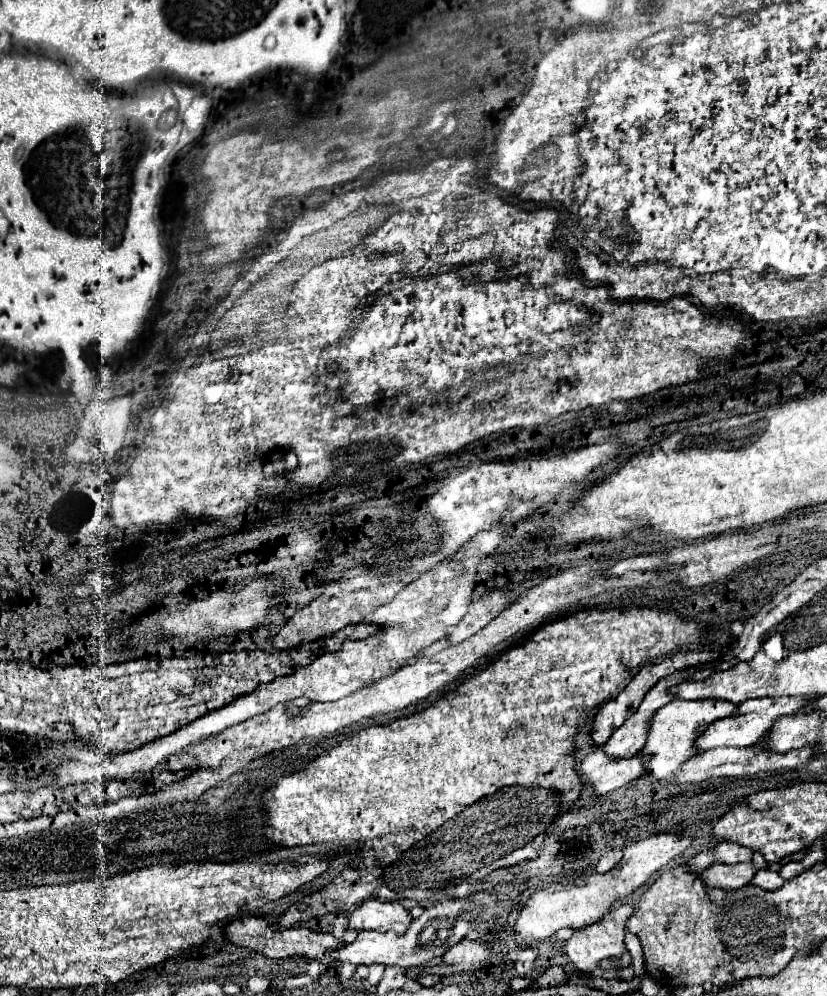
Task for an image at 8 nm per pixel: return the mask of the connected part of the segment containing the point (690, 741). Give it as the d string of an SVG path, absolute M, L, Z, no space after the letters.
M704 698L704 700L672 700L666 706L662 706L652 722L650 734L648 734L648 742L642 748L646 754L650 754L648 760L648 780L660 780L660 778L670 778L672 774L680 772L682 764L694 756L698 756L696 750L696 738L716 720L732 716L738 710L738 704L728 702L728 700L712 700L712 698Z

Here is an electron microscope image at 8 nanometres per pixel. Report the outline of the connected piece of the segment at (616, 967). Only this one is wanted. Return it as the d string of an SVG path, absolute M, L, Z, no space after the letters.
M622 904L612 908L610 914L606 914L600 922L574 930L572 938L564 944L564 950L570 962L578 970L590 972L596 978L618 978L618 972L630 966L630 952L624 946L624 934L626 934L626 922L632 914L634 914L634 908L628 904Z

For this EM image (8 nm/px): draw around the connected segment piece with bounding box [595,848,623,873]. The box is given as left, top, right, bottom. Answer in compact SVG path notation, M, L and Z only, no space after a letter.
M614 849L609 851L608 854L602 856L598 864L595 866L595 870L599 873L606 873L612 868L616 867L623 856L623 851L620 849Z

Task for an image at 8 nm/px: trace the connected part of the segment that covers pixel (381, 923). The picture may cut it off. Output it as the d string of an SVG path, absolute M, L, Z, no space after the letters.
M368 900L360 908L356 908L350 914L348 928L344 930L342 942L354 942L358 932L362 930L376 930L376 932L388 932L394 930L398 934L404 934L408 930L412 918L402 908L400 902L382 902L382 900Z

